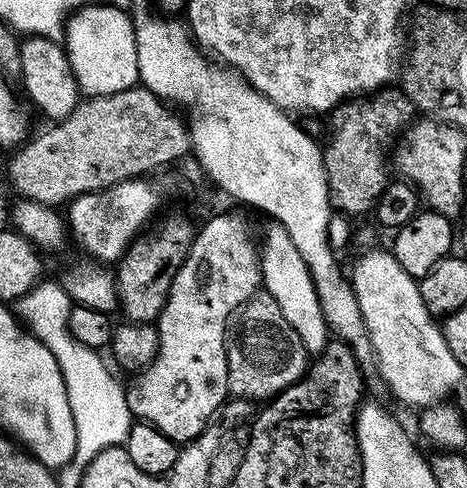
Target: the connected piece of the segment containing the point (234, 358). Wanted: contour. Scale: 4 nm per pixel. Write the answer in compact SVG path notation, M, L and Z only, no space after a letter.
M258 290L233 313L225 329L225 353L230 393L250 402L276 398L283 389L300 380L311 363L310 353L305 351L299 334L295 334L291 322L283 318L279 302L264 290Z

